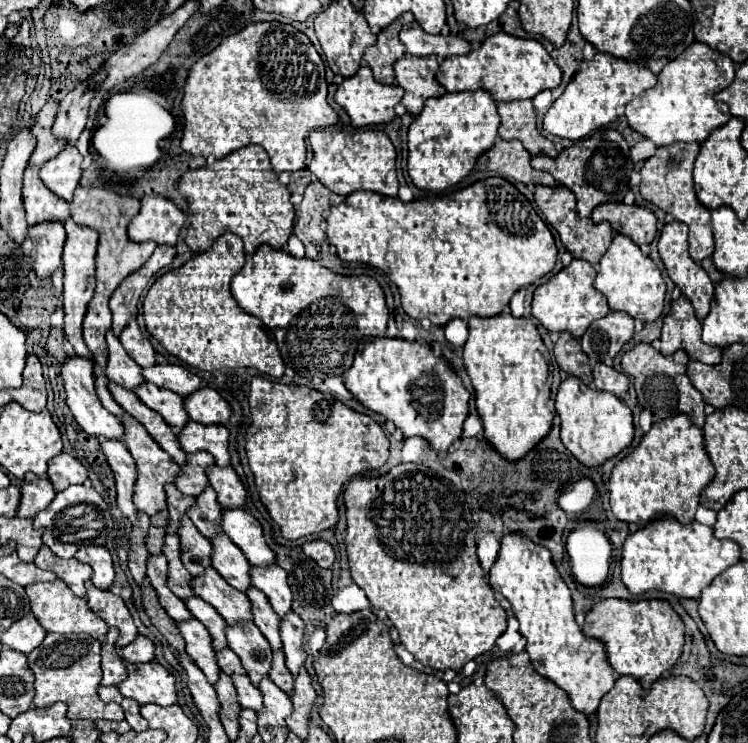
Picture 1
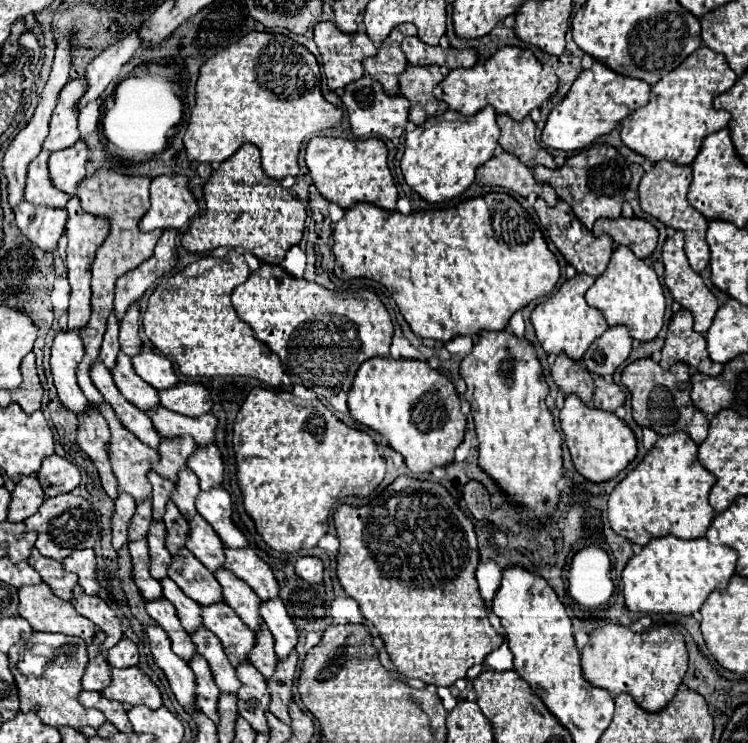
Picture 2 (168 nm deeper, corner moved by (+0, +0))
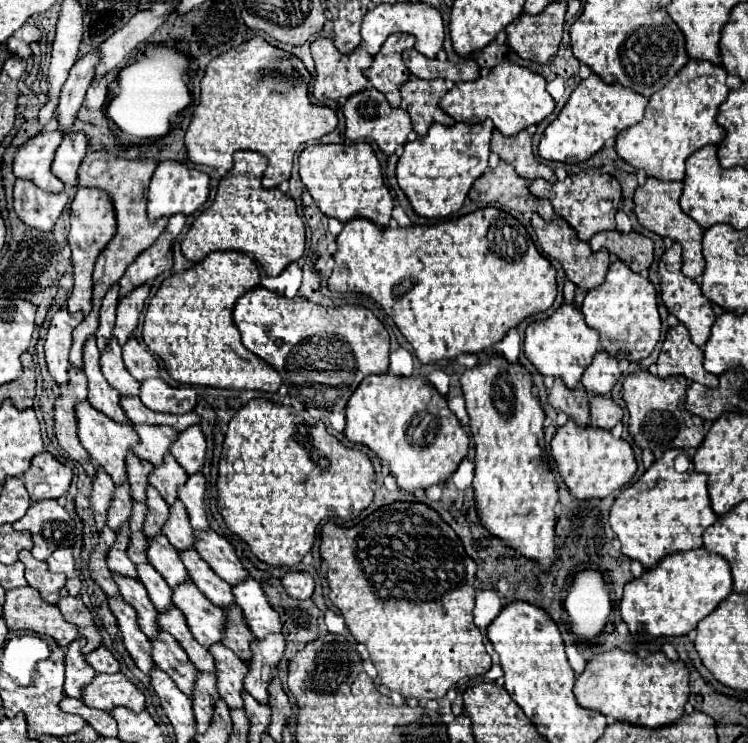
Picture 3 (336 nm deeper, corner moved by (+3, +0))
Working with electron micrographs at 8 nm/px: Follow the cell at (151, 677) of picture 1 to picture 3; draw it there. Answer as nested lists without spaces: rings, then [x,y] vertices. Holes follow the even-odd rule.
[[[122,673],[96,675],[94,681],[84,689],[82,701],[88,707],[104,709],[104,711],[112,711],[118,705],[130,707],[136,713],[146,709],[144,693]]]

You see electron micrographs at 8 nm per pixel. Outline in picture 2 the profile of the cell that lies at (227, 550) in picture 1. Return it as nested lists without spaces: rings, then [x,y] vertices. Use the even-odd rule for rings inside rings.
[[[201,515],[191,517],[189,521],[189,537],[185,541],[185,547],[201,561],[209,571],[217,571],[217,567],[223,567],[225,553],[223,543],[217,539],[217,533],[201,519]]]

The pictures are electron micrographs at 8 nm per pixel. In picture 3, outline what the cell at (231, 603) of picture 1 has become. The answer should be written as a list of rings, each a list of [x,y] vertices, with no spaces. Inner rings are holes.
[[[162,533],[148,541],[148,561],[170,587],[178,587],[184,581],[190,581],[180,553],[170,547],[170,541]]]

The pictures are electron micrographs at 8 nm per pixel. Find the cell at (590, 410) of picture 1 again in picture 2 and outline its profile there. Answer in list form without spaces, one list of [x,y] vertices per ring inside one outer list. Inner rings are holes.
[[[577,395],[565,397],[559,421],[577,473],[581,473],[591,483],[615,479],[637,457],[637,439],[633,431],[615,413],[589,409],[581,403],[581,399],[577,399]]]

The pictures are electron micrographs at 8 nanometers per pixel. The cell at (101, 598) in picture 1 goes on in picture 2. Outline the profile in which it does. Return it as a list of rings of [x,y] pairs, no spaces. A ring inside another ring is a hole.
[[[79,585],[73,589],[73,595],[75,595],[75,599],[73,599],[75,611],[79,615],[87,617],[89,621],[93,621],[107,635],[107,639],[99,647],[101,651],[111,649],[115,643],[119,643],[123,639],[121,621],[115,617],[115,613],[109,609],[109,605],[103,599],[99,599],[97,595],[93,595],[93,597],[85,595]]]

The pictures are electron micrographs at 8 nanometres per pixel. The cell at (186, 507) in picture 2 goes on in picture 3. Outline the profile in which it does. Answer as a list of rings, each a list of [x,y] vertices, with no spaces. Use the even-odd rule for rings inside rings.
[[[166,455],[164,463],[150,473],[150,485],[160,491],[168,505],[174,505],[178,499],[178,487],[186,483],[186,477],[188,473],[180,467],[180,463],[172,455]]]

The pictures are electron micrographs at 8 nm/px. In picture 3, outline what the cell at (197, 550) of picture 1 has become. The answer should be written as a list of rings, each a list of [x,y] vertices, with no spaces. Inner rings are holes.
[[[148,487],[148,517],[144,523],[144,535],[148,539],[152,539],[154,535],[162,533],[162,527],[166,523],[166,519],[170,517],[170,507],[166,505],[166,501],[162,499],[162,495],[158,495],[158,491],[154,487]]]

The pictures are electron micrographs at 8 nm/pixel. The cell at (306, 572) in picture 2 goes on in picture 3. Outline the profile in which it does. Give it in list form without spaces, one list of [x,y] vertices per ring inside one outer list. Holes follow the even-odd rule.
[[[296,569],[288,571],[282,577],[282,585],[286,593],[296,599],[308,599],[314,593],[314,577],[306,571],[296,571]]]

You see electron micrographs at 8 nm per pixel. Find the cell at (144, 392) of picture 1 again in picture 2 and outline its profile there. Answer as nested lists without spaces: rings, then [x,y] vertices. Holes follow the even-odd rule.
[[[125,353],[117,355],[115,367],[111,369],[111,375],[115,379],[117,389],[121,391],[121,395],[125,399],[129,399],[129,403],[133,403],[135,407],[139,407],[141,411],[149,413],[151,407],[159,405],[157,403],[157,389],[149,387],[135,371],[131,365],[131,357],[127,357]]]

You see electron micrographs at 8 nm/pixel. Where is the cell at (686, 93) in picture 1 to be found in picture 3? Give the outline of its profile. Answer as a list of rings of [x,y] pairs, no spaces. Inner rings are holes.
[[[690,59],[662,91],[656,91],[648,105],[644,119],[632,127],[626,127],[616,137],[618,155],[630,163],[634,169],[644,169],[648,177],[658,177],[664,181],[684,179],[684,161],[688,155],[704,145],[718,145],[726,129],[716,123],[716,113],[720,103],[728,95],[726,69],[710,61]]]

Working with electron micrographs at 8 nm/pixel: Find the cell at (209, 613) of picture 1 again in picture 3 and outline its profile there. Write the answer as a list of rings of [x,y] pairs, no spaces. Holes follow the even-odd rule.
[[[150,563],[136,565],[136,569],[138,569],[140,581],[148,589],[148,595],[150,595],[150,601],[154,603],[154,607],[158,611],[166,611],[166,607],[172,607],[174,605],[172,603],[172,589],[162,579],[162,575],[158,575],[158,571],[154,571],[154,567],[150,567]]]

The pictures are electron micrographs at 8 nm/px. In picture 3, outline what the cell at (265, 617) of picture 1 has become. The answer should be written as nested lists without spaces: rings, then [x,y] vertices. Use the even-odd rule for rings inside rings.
[[[184,551],[180,553],[192,583],[218,607],[226,609],[234,603],[234,593],[230,591],[230,583],[226,583],[224,579],[218,579],[218,575],[214,575],[214,571],[210,571],[210,565],[196,553],[196,551]]]

